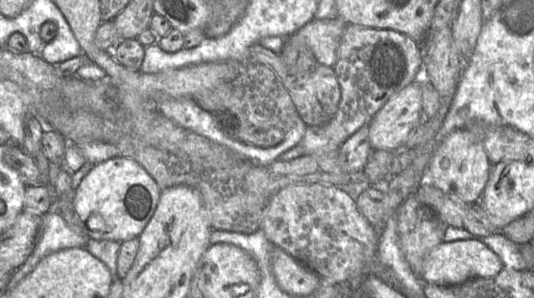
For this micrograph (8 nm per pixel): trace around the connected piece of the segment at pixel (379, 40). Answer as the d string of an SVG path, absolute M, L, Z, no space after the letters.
M347 24L332 67L338 80L341 99L336 113L325 123L307 126L301 144L306 155L337 152L341 145L362 126L369 124L376 112L396 93L420 78L423 67L423 49L409 36L391 29L378 29Z

